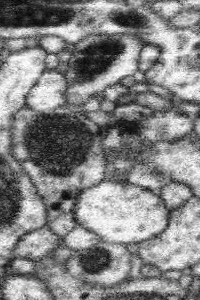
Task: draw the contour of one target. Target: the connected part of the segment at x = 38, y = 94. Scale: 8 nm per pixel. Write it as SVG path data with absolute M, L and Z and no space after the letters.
M45 70L30 89L25 105L39 113L66 106L66 89L67 82L60 70Z

